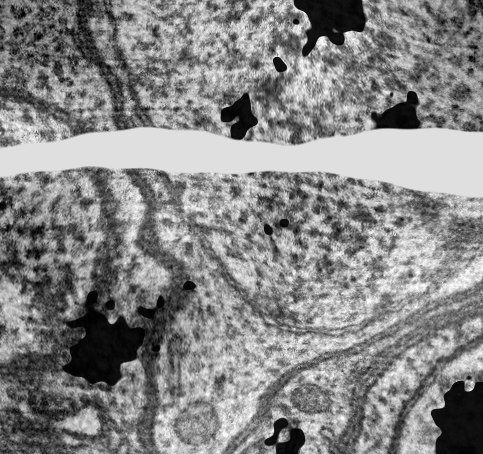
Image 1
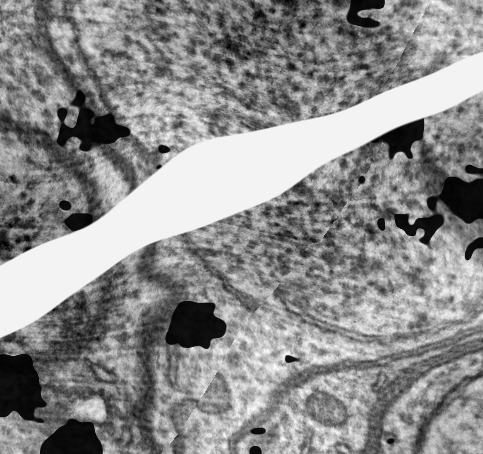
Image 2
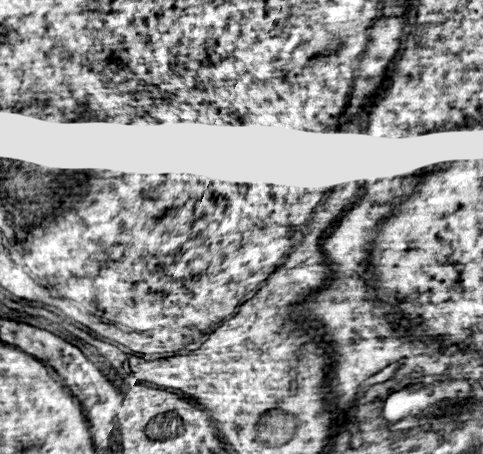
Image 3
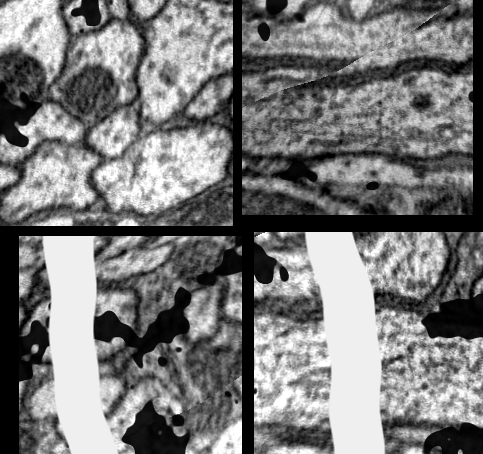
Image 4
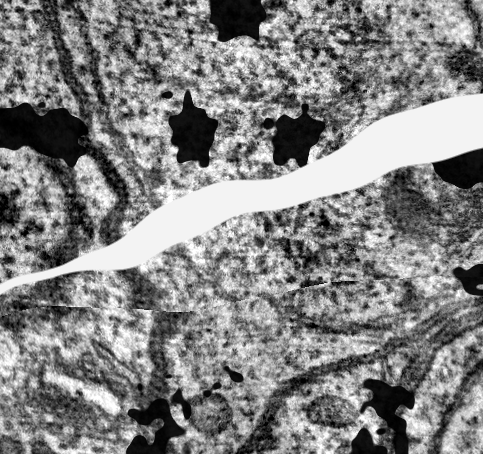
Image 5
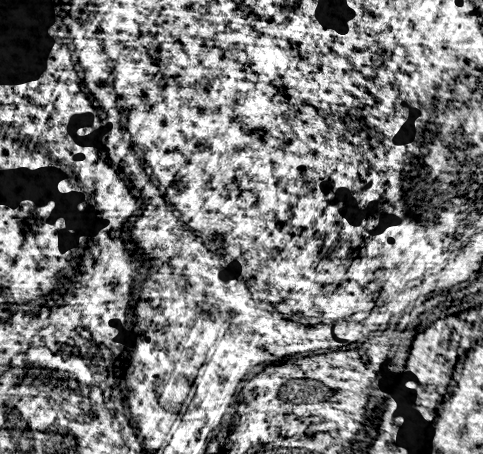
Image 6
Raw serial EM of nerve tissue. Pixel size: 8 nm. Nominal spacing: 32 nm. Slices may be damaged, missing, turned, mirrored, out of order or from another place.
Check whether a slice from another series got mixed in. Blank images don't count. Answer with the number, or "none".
4

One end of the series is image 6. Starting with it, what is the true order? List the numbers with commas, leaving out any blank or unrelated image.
6, 5, 3, 2, 1

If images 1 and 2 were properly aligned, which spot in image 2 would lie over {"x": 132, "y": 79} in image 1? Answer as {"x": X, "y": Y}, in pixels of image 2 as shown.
{"x": 104, "y": 89}

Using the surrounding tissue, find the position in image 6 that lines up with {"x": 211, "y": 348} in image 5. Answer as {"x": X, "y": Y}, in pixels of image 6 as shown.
{"x": 181, "y": 320}

